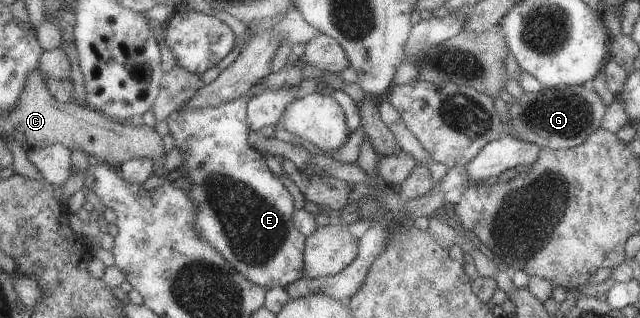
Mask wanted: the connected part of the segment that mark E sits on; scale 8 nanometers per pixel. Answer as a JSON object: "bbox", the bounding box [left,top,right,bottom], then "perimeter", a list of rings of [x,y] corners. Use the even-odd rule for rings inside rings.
{"bbox":[166,95,307,291],"perimeter":[[[244,95],[221,106],[180,109],[173,112],[166,122],[175,140],[175,147],[183,150],[185,164],[178,169],[185,172],[184,178],[191,180],[191,190],[187,192],[187,196],[193,198],[197,208],[197,234],[203,236],[205,242],[215,246],[213,250],[217,250],[249,282],[269,291],[274,287],[286,288],[291,282],[302,279],[307,236],[300,234],[293,226],[291,214],[296,212],[293,196],[269,170],[267,157],[254,150],[248,142],[251,131],[247,124],[247,104],[250,98]]]}

